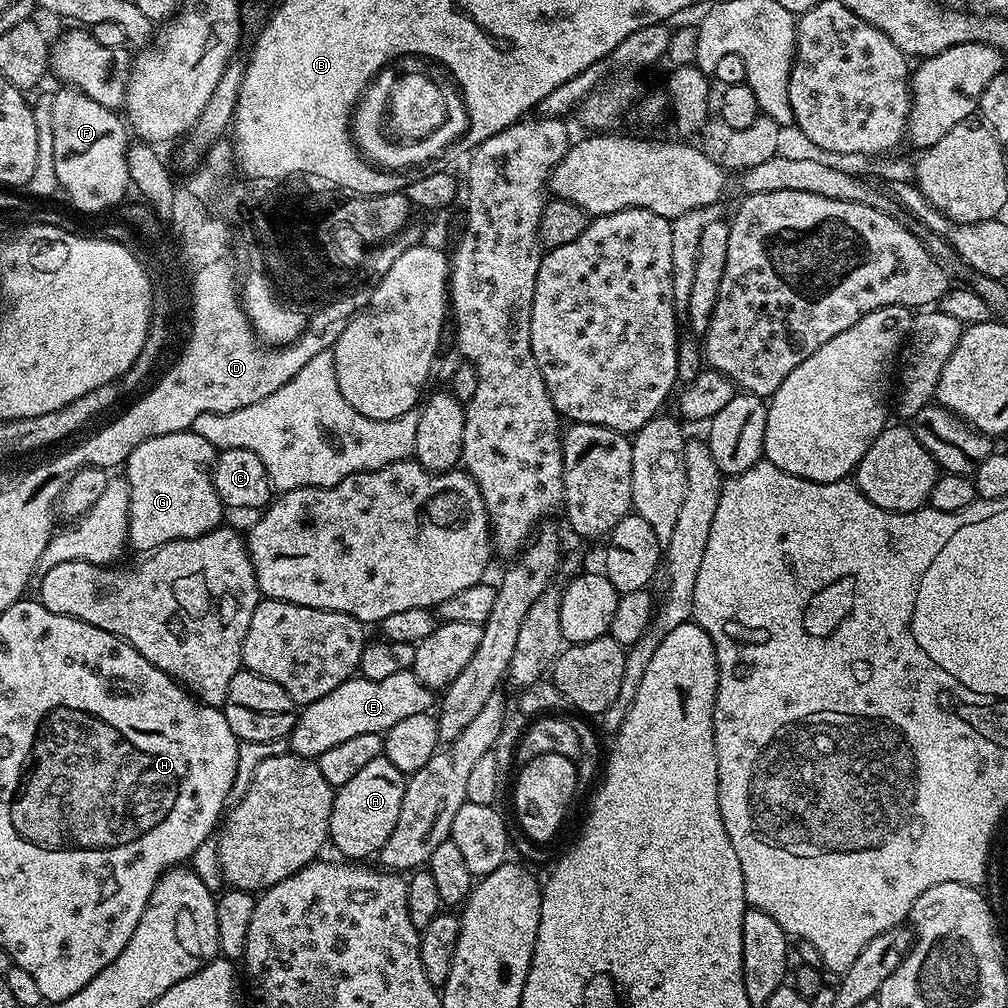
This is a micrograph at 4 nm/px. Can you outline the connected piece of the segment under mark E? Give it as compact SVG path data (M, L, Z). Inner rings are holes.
M410 670L381 680L353 678L342 682L342 686L326 694L326 698L318 698L318 702L310 702L299 709L290 733L290 748L295 755L315 758L330 750L330 746L338 746L338 742L346 742L357 734L386 733L390 726L402 722L402 718L427 712L433 704L433 689L418 682Z

